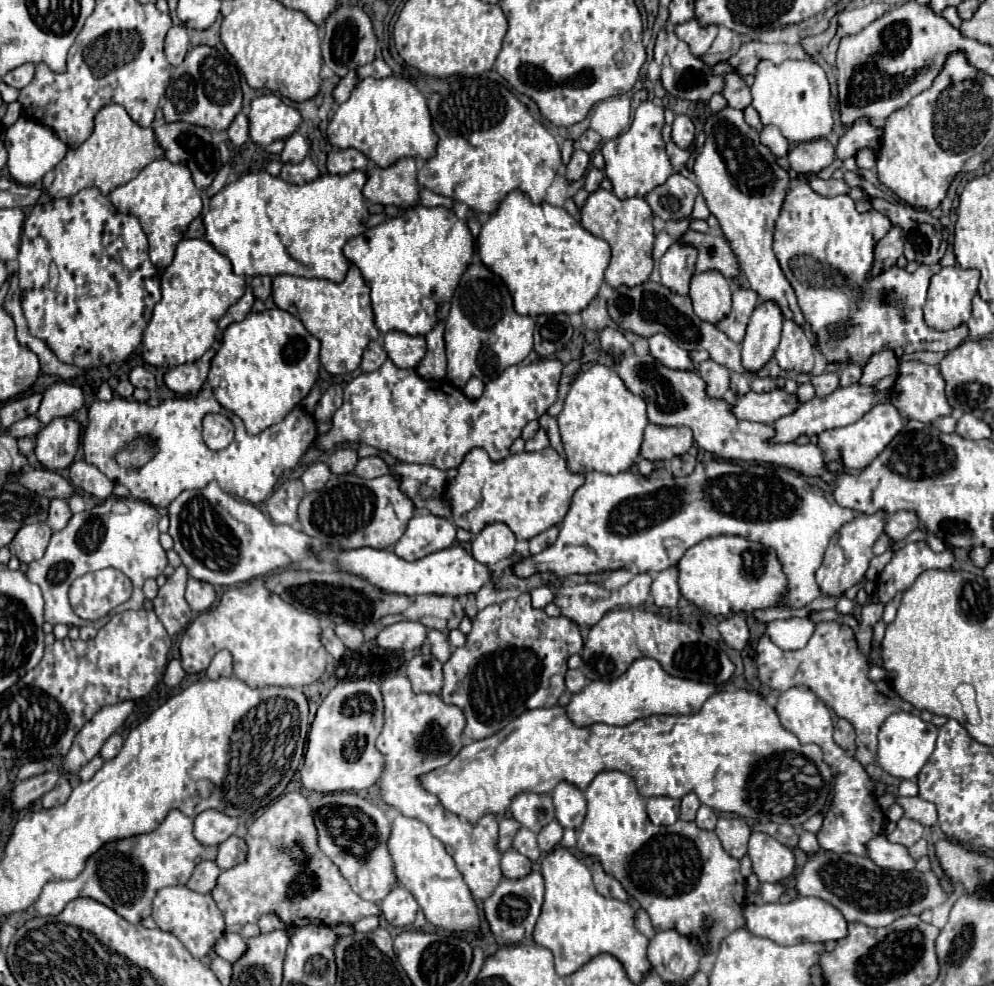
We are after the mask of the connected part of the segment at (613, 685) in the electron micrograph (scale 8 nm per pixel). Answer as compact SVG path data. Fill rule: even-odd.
M650 657L636 659L630 669L614 681L590 681L580 693L570 695L566 703L566 713L576 727L590 727L594 723L606 725L628 725L636 719L650 715L684 715L698 711L700 705L716 691L714 685L698 685L696 681L686 681L670 677L658 661Z

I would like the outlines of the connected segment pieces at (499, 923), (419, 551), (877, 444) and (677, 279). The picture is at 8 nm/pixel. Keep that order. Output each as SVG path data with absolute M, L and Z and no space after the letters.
M532 871L530 875L516 881L510 881L510 879L500 881L492 897L484 901L484 917L498 945L516 945L516 943L522 943L524 937L526 937L526 943L532 943L532 929L540 915L542 895L544 895L544 879L538 871Z
M414 515L394 545L394 553L406 561L422 559L440 549L452 547L456 543L456 527L450 519L434 515Z
M876 405L870 413L866 413L866 417L862 417L860 421L856 421L852 425L822 431L818 435L818 445L824 451L826 461L842 459L848 469L860 471L860 469L868 467L900 431L902 431L902 417L900 417L898 409L894 405Z
M674 243L658 261L658 269L662 275L662 285L674 289L678 295L688 293L690 279L694 275L696 263L696 247L690 243Z

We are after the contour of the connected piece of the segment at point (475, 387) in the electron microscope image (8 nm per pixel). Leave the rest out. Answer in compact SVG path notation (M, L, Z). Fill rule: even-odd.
M472 377L464 387L464 395L470 399L478 399L482 395L482 389L484 389L484 383L478 377Z

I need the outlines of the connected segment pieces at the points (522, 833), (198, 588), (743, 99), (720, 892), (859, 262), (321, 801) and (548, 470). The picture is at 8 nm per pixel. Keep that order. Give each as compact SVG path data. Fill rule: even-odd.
M526 827L518 829L518 833L514 837L514 849L518 853L526 855L530 861L536 861L540 857L540 849L538 849L538 843L536 843L536 833L532 833Z
M188 579L186 601L194 613L202 613L202 611L210 609L214 599L216 599L216 593L214 593L214 587L210 583Z
M734 73L724 75L724 79L726 79L726 89L724 89L722 95L726 97L728 105L734 107L734 109L744 111L752 103L750 87L744 83L744 79L740 75L734 75Z
M622 771L598 773L584 795L588 801L588 813L584 823L576 829L578 849L590 857L596 857L604 871L622 883L626 893L648 911L656 931L676 929L680 935L700 943L706 953L716 953L726 935L744 927L746 879L740 875L740 861L724 851L714 831L698 829L694 821L678 821L668 827L650 823L646 803L634 785L634 779ZM706 919L712 919L710 927L704 927Z
M806 183L792 187L782 205L780 217L776 221L774 231L774 253L780 261L784 275L796 291L798 305L804 313L806 323L810 325L816 337L816 351L824 355L828 363L858 363L864 367L868 359L882 351L892 349L896 357L914 351L952 351L968 337L968 327L960 325L950 331L936 331L924 323L922 307L926 299L926 289L934 269L924 265L916 269L916 273L908 273L906 269L892 266L877 276L870 275L874 263L874 247L888 233L892 224L888 217L876 210L858 213L854 209L854 201L848 195L838 197L822 197L814 193Z
M328 793L310 803L312 819L318 829L318 847L332 859L354 893L366 901L380 903L396 885L394 867L386 841L390 835L390 821L386 813L356 793Z
M546 447L542 451L536 453L518 453L518 455L510 455L504 461L490 461L488 453L484 449L472 449L464 463L458 467L458 475L454 479L450 479L448 487L446 487L446 501L452 507L452 523L456 527L462 527L466 531L470 531L472 535L480 533L486 525L490 523L506 523L512 533L516 535L518 541L528 541L534 535L546 531L548 527L558 527L562 523L562 519L566 517L568 509L570 509L570 501L574 491L584 483L584 475L576 475L568 471L566 459L556 453L552 447Z

